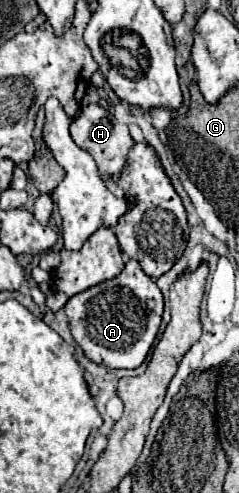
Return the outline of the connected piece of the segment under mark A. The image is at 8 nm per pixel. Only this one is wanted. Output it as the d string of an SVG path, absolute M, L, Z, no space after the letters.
M128 260L122 274L118 274L116 278L106 280L98 286L92 286L90 290L84 290L82 294L76 294L64 306L64 312L72 328L72 336L76 344L84 350L84 356L106 368L138 368L144 362L160 330L162 310L164 310L164 300L162 300L160 288L150 276L142 272L136 260Z

